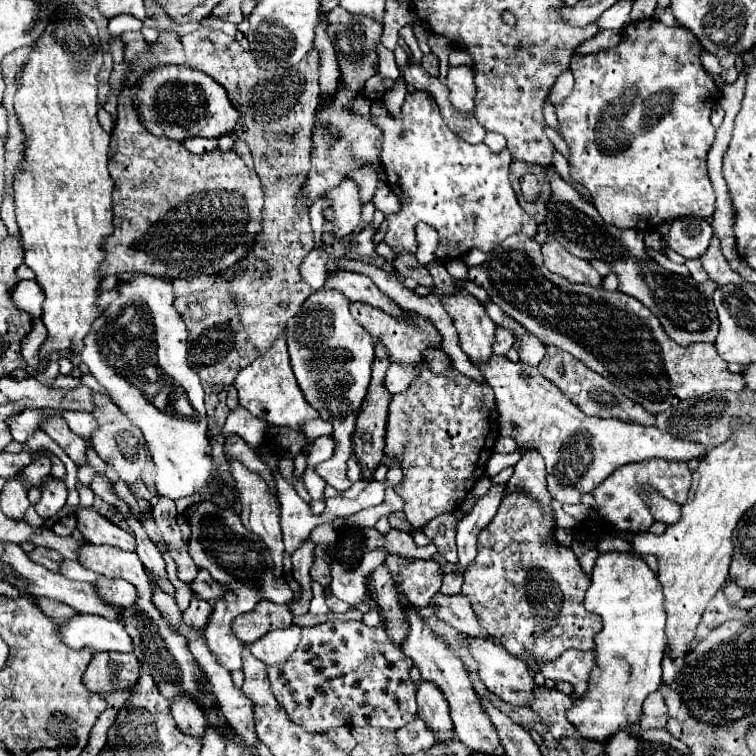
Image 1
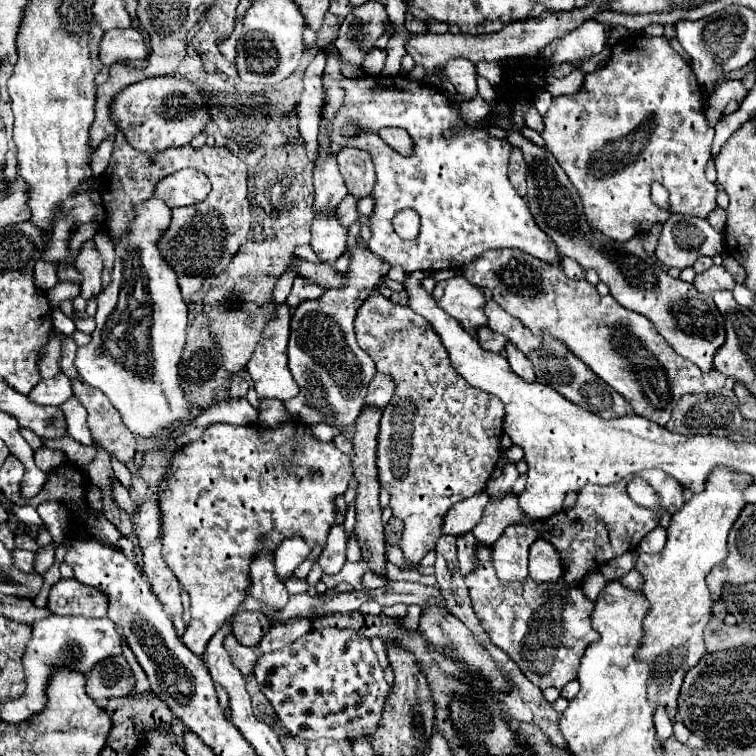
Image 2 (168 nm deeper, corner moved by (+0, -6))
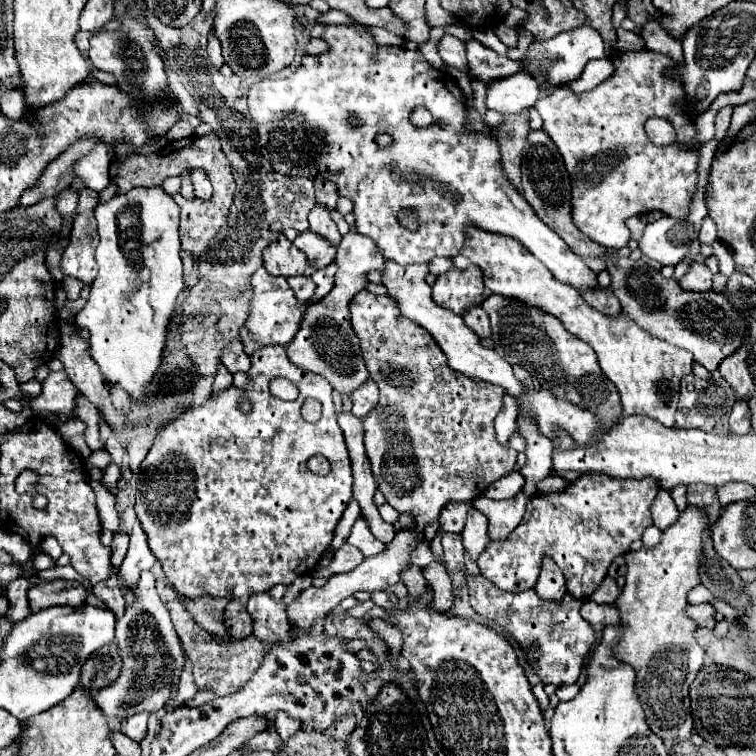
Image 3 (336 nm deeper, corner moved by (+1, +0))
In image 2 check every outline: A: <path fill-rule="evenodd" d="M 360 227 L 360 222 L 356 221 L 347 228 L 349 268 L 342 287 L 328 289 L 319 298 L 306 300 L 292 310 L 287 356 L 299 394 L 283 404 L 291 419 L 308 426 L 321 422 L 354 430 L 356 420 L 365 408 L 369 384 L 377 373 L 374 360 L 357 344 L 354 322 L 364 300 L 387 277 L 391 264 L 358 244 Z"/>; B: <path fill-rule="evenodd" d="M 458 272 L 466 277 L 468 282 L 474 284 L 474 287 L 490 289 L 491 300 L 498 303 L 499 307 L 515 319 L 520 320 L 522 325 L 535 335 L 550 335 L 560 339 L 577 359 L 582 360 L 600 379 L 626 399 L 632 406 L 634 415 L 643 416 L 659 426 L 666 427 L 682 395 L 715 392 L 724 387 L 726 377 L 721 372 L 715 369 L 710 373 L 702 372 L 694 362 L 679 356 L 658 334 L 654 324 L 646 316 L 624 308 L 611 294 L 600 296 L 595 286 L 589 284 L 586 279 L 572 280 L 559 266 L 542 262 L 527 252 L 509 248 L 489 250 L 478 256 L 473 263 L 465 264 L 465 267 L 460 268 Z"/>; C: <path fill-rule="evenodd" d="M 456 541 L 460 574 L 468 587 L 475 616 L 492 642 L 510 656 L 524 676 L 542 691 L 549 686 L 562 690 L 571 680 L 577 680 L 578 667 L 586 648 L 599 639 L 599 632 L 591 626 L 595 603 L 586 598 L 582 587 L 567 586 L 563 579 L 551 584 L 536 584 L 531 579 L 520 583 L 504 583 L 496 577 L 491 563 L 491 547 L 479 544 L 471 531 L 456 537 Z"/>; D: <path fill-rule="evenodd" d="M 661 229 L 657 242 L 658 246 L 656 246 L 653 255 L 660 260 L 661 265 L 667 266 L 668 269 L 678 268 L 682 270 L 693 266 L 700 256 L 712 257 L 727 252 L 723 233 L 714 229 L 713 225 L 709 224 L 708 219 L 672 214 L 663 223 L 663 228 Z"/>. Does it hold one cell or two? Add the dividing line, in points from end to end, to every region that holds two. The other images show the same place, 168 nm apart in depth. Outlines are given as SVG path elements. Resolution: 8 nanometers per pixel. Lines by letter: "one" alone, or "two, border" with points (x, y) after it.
A: one
B: one
C: two, border (478, 543), (476, 546), (477, 567), (463, 577)
D: one

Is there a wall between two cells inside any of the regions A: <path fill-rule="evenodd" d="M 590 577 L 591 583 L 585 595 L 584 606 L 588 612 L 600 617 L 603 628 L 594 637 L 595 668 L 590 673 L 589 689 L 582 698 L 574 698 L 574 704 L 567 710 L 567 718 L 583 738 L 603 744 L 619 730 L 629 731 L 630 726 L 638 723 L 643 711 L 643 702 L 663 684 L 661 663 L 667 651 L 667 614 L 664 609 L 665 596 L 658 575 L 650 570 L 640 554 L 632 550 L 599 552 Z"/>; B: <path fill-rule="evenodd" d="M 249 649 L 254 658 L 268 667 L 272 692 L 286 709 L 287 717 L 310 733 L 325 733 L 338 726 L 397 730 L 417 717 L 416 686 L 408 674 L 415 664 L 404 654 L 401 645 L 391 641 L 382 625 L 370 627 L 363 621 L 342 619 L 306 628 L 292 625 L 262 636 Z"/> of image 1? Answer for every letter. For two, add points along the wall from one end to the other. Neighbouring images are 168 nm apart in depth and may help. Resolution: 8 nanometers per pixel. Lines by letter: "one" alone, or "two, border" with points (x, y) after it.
A: one
B: two, border (301, 628), (296, 648), (284, 661), (268, 667)

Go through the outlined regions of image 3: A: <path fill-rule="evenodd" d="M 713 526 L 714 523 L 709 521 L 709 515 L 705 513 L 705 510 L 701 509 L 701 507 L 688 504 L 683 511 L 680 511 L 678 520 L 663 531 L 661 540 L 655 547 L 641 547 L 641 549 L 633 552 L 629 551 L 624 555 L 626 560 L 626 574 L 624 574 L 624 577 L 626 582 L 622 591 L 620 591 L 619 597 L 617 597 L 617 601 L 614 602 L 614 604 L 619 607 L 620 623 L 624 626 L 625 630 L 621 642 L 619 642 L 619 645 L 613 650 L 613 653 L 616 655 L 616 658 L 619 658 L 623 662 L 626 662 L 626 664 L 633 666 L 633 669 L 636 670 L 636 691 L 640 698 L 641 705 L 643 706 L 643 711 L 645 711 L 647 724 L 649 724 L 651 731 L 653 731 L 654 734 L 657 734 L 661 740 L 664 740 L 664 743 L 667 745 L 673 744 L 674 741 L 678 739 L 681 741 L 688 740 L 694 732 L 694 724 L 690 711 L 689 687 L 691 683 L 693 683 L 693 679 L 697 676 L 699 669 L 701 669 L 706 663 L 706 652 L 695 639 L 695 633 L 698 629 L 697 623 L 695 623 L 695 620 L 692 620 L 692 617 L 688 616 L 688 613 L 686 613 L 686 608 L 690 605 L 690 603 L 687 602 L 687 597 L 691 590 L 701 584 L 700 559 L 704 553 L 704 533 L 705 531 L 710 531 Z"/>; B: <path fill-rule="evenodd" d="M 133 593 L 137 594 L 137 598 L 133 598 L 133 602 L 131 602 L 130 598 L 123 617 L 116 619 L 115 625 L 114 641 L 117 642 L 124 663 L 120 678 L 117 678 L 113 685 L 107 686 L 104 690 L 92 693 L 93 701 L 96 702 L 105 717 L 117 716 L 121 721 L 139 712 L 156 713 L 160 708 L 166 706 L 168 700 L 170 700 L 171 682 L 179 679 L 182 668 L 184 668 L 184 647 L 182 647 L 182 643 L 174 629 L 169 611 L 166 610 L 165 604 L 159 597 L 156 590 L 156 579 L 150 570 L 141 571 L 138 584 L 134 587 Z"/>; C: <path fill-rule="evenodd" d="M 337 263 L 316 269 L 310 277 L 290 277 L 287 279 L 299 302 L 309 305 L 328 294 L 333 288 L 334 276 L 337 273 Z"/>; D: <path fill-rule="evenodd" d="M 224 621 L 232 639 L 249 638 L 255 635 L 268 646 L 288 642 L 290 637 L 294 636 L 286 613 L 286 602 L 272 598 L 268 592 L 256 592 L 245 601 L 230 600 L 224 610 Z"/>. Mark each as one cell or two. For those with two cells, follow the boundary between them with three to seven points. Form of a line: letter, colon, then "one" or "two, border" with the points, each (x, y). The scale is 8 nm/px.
A: one
B: one
C: two, border (309, 277), (312, 279), (315, 288), (312, 296), (304, 303)
D: two, border (245, 601), (245, 608), (253, 622), (253, 634)

